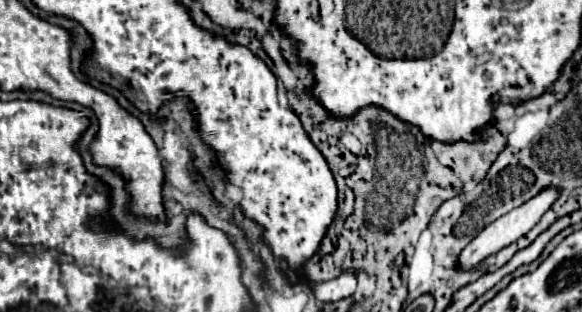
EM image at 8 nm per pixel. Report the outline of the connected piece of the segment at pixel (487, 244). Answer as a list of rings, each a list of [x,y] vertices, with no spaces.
[[[554,189],[540,191],[534,199],[526,201],[524,205],[520,205],[520,207],[512,209],[510,213],[502,215],[500,219],[496,219],[492,225],[488,225],[478,237],[474,237],[474,239],[464,247],[464,251],[458,255],[458,269],[466,271],[466,269],[470,269],[470,267],[478,267],[478,263],[482,263],[486,257],[498,253],[502,247],[508,247],[510,243],[514,243],[516,239],[520,239],[524,233],[528,233],[528,231],[540,221],[540,217],[542,217],[544,211],[556,201],[556,197],[558,197],[558,191],[554,191]]]

